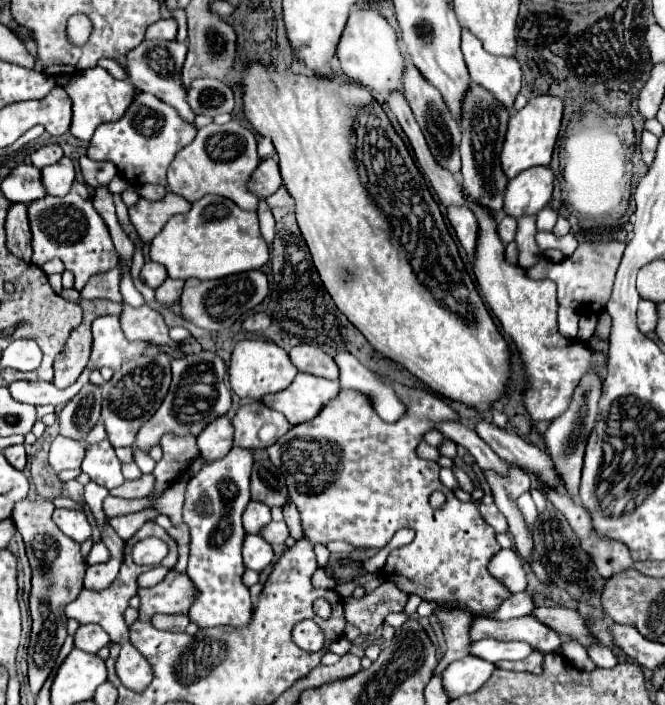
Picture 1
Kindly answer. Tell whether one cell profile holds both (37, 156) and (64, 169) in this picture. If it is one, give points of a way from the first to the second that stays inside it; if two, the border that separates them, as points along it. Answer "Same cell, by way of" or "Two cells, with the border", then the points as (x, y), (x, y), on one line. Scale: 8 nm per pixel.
Two cells, with the border (41, 170), (44, 167), (47, 167), (48, 165), (55, 165), (64, 156)

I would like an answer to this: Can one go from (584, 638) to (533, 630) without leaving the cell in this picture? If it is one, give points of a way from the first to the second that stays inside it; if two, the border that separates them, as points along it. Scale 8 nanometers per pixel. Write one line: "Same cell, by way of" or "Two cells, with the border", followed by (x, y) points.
Two cells, with the border (530, 614), (532, 617), (536, 617), (538, 621), (544, 623), (545, 626), (548, 626), (550, 629), (556, 631), (556, 633), (559, 633), (563, 639)

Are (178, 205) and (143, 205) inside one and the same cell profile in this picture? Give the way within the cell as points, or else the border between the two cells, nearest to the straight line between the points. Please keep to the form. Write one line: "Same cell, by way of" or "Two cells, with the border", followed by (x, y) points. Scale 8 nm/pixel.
Same cell, by way of (160, 210)

